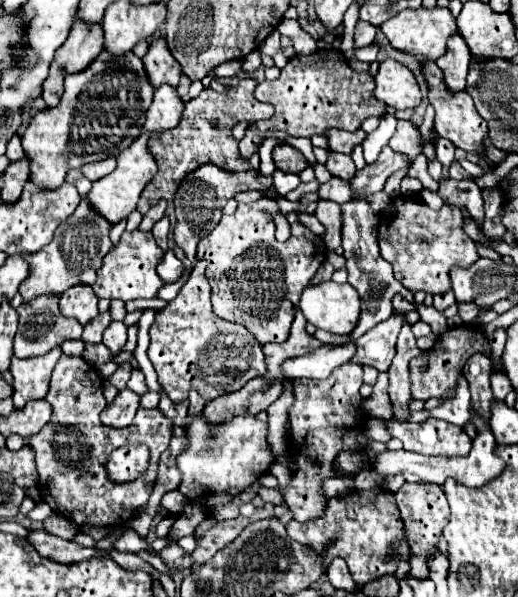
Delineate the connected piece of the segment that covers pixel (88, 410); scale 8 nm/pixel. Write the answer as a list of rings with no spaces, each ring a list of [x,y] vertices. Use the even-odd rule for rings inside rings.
[[[62,356],[52,372],[50,392],[46,400],[52,404],[52,422],[46,424],[36,436],[30,438],[30,446],[36,452],[38,466],[38,490],[42,500],[56,512],[74,522],[76,526],[106,526],[124,528],[134,518],[134,514],[146,506],[152,486],[158,474],[160,454],[168,448],[172,438],[174,422],[158,410],[138,410],[138,420],[134,426],[112,430],[100,422],[100,412],[106,406],[102,396],[102,378],[96,368],[92,368],[84,358]],[[52,424],[62,426],[62,432],[52,436]],[[128,442],[144,442],[150,446],[152,458],[150,468],[144,478],[130,484],[112,484],[106,478],[106,460],[118,446]]]

